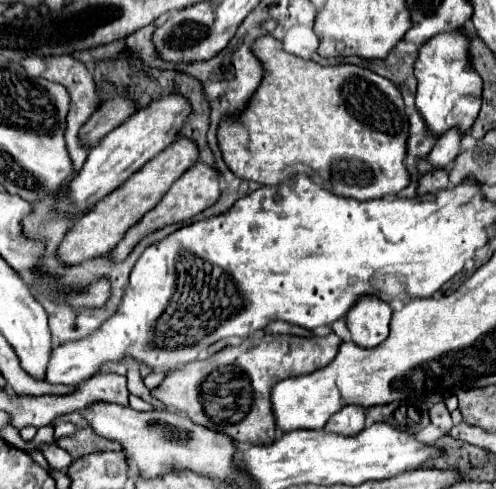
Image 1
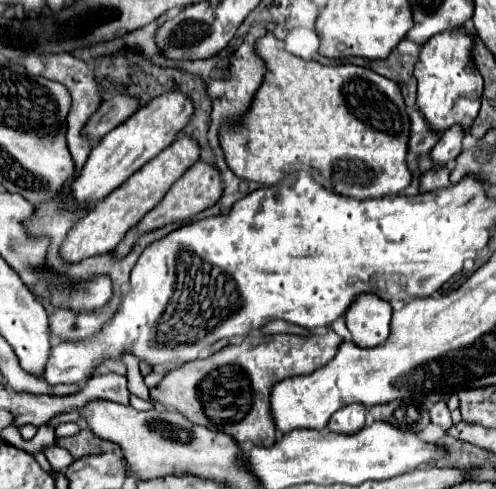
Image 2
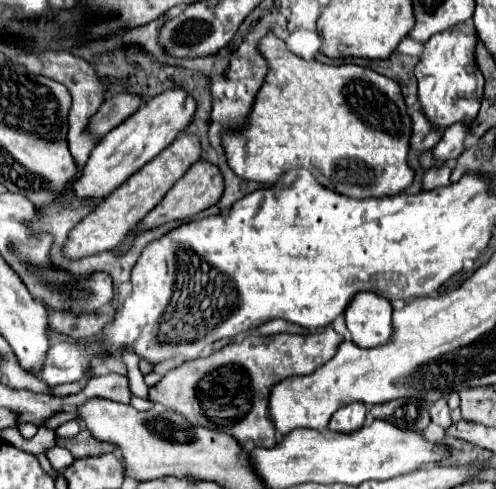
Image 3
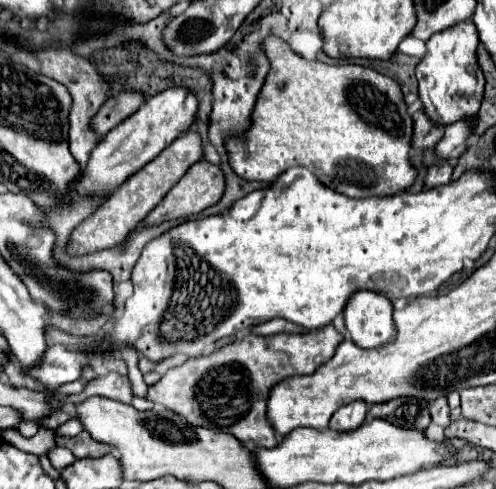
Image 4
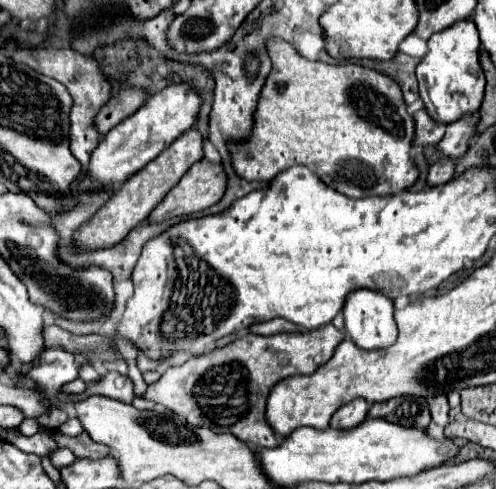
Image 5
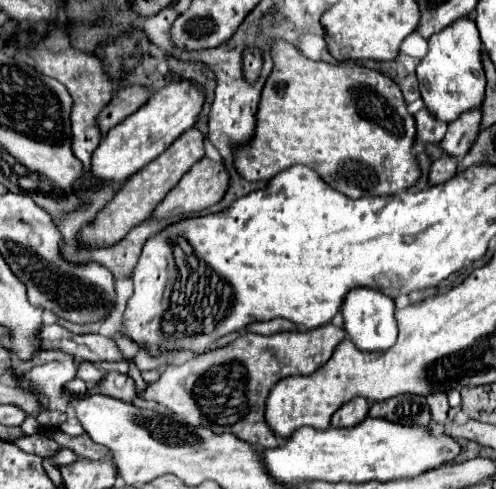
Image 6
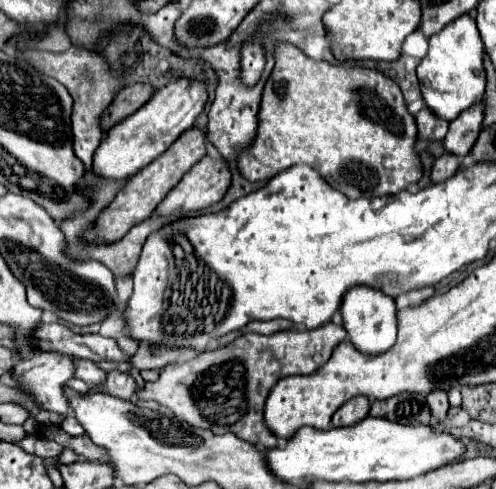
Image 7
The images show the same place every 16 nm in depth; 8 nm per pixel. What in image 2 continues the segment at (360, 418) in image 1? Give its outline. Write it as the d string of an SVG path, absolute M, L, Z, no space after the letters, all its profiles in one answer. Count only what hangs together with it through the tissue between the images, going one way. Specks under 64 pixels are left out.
M350 404L348 408L340 408L340 412L336 412L336 416L332 416L328 420L328 430L336 432L336 434L356 434L364 428L364 414L366 408L360 408L358 404Z

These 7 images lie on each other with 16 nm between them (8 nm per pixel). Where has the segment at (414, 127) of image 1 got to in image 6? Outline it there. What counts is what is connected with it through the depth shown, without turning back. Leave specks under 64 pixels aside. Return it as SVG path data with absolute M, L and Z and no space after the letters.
M426 108L418 110L414 114L414 120L416 120L416 144L434 144L444 138L448 124L440 124L438 120L432 120Z

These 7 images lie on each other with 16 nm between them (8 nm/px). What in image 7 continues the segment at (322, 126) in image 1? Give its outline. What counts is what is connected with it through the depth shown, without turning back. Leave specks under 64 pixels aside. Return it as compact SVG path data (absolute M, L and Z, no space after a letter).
M288 42L276 44L274 62L274 70L264 86L264 100L260 100L260 128L256 128L256 140L252 148L240 152L236 160L238 172L246 180L270 180L294 164L308 164L316 168L332 188L348 198L360 198L398 194L422 178L420 160L414 154L416 120L406 110L404 96L394 80L378 70L312 60Z

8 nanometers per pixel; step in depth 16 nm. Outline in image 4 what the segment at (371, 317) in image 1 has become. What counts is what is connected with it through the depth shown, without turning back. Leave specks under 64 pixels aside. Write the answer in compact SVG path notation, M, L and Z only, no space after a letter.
M356 292L344 310L344 318L352 342L360 348L372 350L394 340L392 302L376 296L376 292Z

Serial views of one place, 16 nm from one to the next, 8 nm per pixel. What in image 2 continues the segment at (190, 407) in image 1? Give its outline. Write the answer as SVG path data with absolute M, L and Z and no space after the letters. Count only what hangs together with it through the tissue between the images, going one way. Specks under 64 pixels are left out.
M334 330L324 336L314 334L308 338L292 334L246 336L238 346L226 346L204 360L194 360L168 372L164 380L150 390L150 396L162 402L168 410L174 408L182 412L194 424L226 432L238 446L274 444L276 427L270 414L272 386L288 376L310 374L312 370L328 364L336 356L340 342L342 338Z

